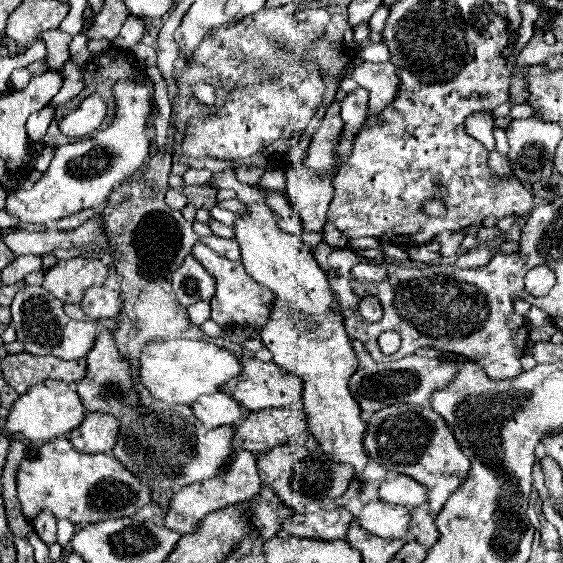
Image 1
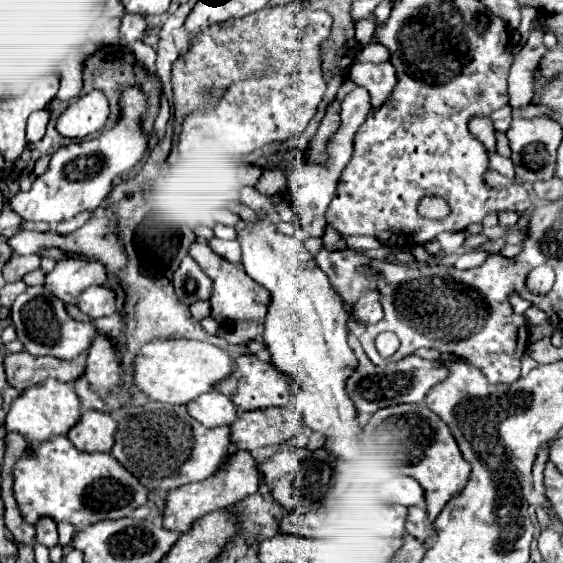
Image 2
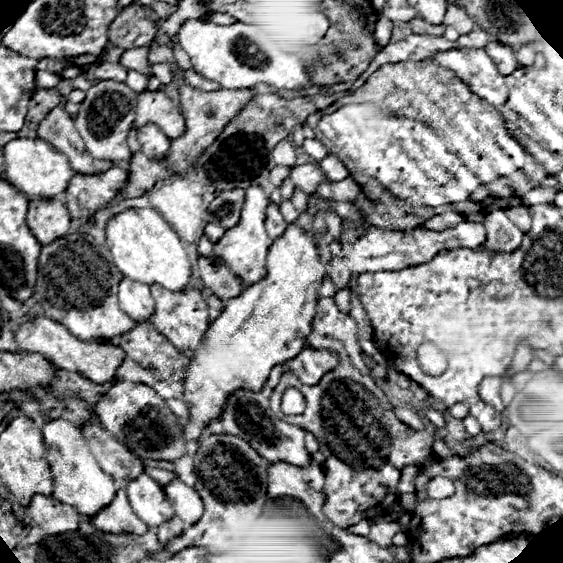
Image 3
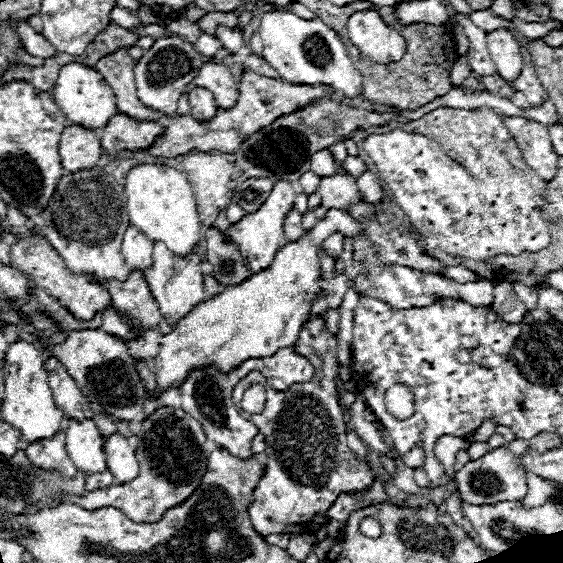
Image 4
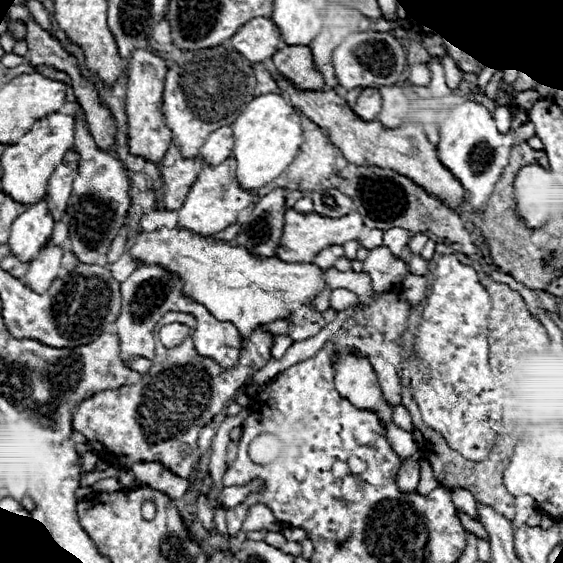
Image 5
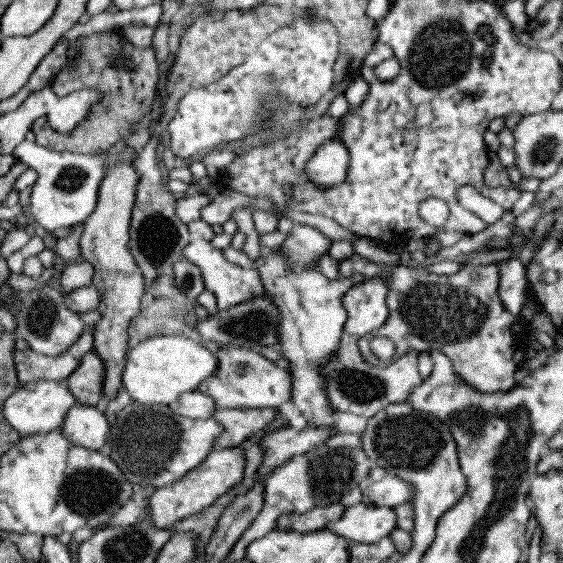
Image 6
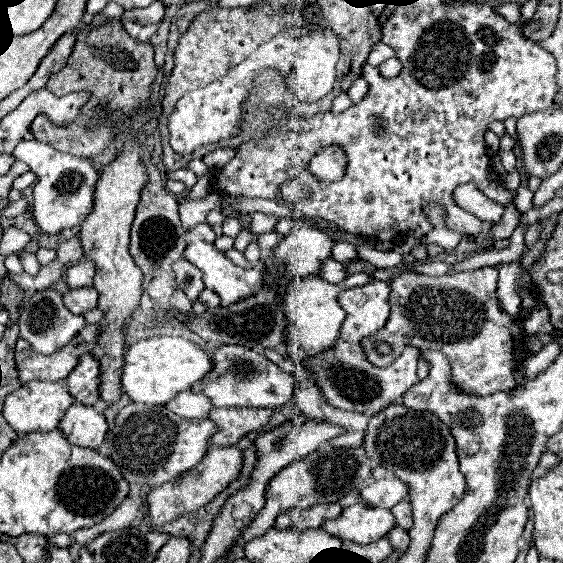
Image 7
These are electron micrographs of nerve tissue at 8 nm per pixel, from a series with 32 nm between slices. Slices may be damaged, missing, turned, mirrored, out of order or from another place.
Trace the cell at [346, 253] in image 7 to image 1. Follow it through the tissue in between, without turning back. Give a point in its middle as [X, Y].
[333, 237]

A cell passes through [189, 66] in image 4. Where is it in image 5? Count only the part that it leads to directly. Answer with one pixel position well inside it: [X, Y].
[361, 60]

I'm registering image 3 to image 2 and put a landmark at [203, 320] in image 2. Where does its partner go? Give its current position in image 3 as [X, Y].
[204, 242]

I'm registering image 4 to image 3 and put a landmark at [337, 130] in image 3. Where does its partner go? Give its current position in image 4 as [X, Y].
[381, 155]

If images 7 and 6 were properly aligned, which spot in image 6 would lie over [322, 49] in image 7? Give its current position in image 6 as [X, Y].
[322, 49]

